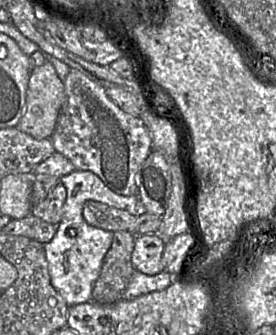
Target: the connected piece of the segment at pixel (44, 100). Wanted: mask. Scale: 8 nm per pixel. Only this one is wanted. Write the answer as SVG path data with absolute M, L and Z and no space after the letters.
M45 59L42 65L34 67L30 73L24 114L16 128L35 139L50 138L55 130L63 101L64 82L59 78L52 63Z

